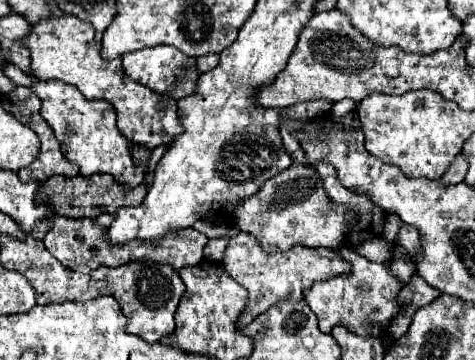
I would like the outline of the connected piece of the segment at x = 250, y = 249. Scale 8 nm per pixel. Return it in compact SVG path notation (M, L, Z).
M237 233L229 239L223 255L223 269L233 277L237 283L241 283L247 289L247 305L239 315L239 321L235 323L237 329L243 329L249 325L259 313L267 311L279 301L301 301L303 291L309 289L317 281L325 281L333 275L341 275L349 271L349 263L345 263L341 257L337 257L331 249L309 249L303 245L293 245L287 251L277 251L273 255L265 255L265 251L259 247L257 239L247 233Z

